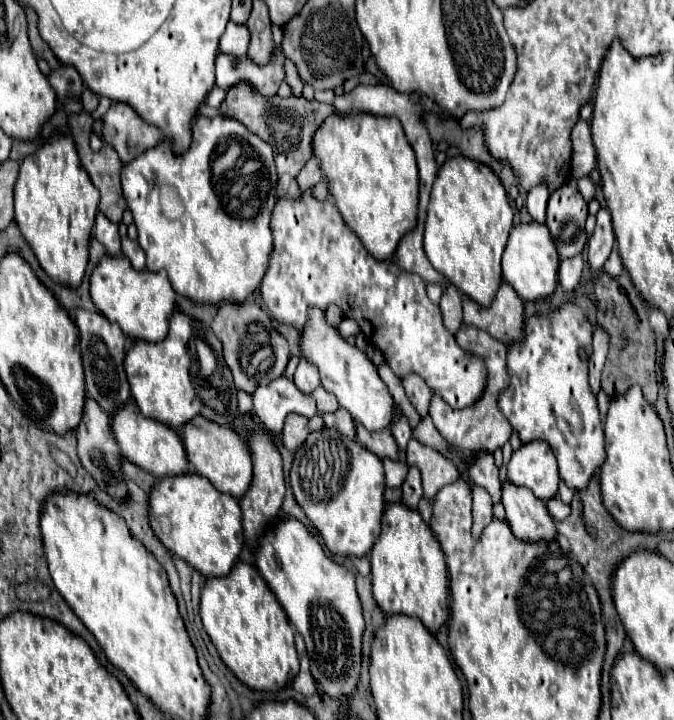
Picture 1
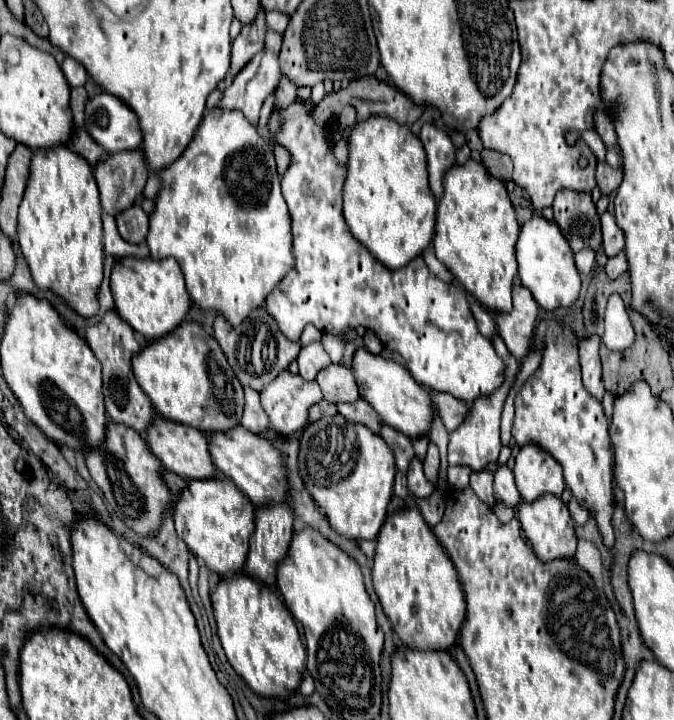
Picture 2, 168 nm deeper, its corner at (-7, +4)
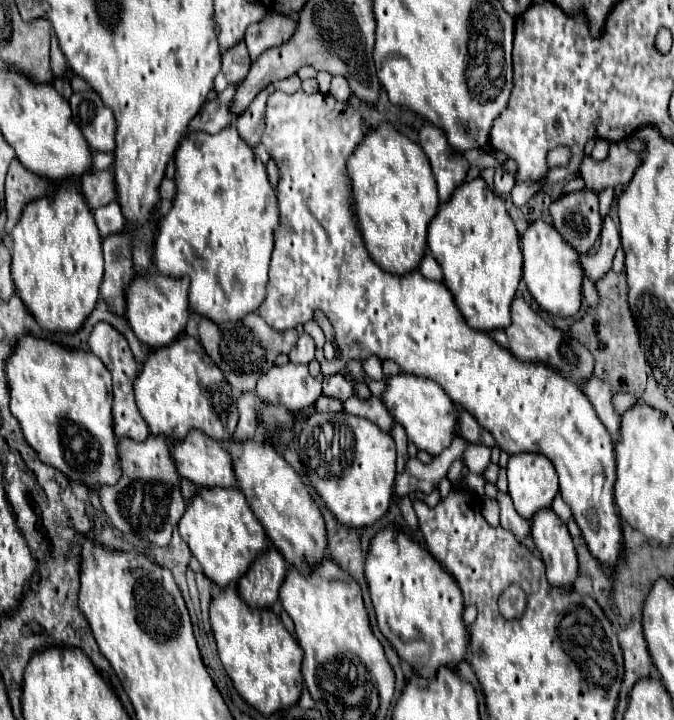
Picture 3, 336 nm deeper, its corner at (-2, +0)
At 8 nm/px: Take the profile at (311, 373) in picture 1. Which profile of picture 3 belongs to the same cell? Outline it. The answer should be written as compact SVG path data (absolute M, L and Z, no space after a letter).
M300 334L298 344L296 344L296 346L292 348L292 352L290 352L290 362L308 366L314 358L316 358L316 346L314 346L314 340L312 340L308 334Z

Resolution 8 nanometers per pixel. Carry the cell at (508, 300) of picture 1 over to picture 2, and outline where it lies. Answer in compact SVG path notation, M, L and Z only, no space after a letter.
M523 284L513 286L513 310L495 314L499 336L505 340L507 348L521 362L531 346L535 322L537 322L537 302Z

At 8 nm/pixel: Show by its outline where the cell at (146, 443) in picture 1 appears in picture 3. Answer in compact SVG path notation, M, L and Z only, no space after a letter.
M190 430L186 434L186 438L174 442L170 446L170 456L174 460L174 466L176 466L178 474L182 478L188 478L196 486L206 486L206 488L216 488L216 486L232 488L232 486L236 486L234 472L232 472L232 462L230 462L230 456L226 452L226 446L208 438L206 434L202 434L198 430Z

